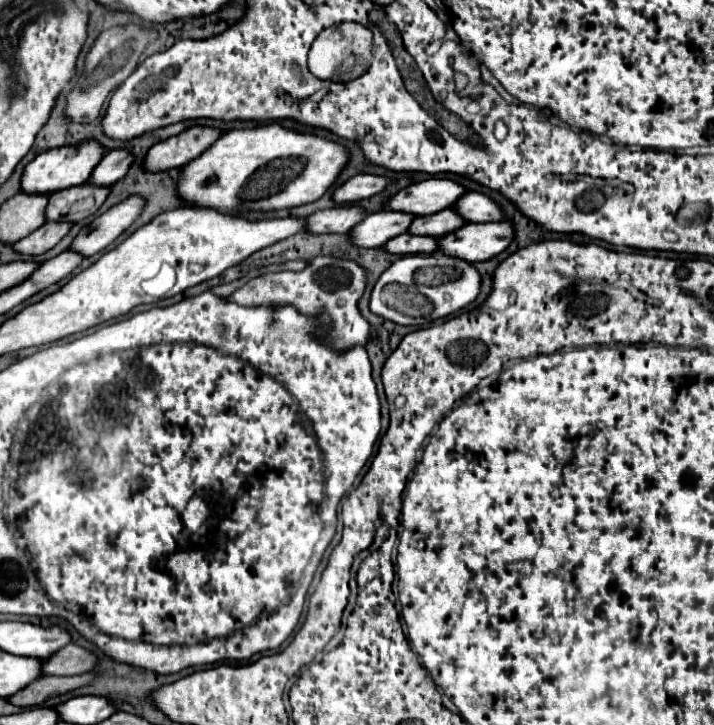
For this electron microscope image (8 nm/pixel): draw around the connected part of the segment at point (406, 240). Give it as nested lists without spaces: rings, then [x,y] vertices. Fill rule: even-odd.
[[[402,234],[394,242],[386,242],[384,248],[392,254],[434,254],[438,252],[438,238]]]

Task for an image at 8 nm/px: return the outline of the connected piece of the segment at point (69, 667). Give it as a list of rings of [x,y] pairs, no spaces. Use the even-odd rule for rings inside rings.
[[[68,644],[44,662],[48,676],[76,676],[90,672],[98,666],[98,656],[78,644]]]

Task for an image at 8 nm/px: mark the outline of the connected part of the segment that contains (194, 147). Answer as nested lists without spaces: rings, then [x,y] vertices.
[[[190,126],[184,132],[154,144],[146,154],[146,170],[182,168],[190,160],[204,154],[224,132],[210,126]]]

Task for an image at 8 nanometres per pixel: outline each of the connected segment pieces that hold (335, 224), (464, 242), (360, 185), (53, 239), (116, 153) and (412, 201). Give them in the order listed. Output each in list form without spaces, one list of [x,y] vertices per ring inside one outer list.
[[[336,206],[328,210],[318,210],[312,216],[308,216],[308,232],[314,234],[348,234],[356,222],[362,222],[362,218],[368,216],[366,208],[362,206]]]
[[[488,222],[488,224],[466,224],[456,232],[440,238],[440,252],[458,256],[468,262],[484,262],[502,254],[514,240],[514,224]]]
[[[358,174],[358,176],[350,178],[348,182],[344,182],[340,188],[336,188],[332,198],[336,204],[350,204],[350,202],[370,198],[374,194],[380,194],[388,184],[390,184],[390,180],[384,176]]]
[[[44,222],[38,230],[34,230],[32,234],[28,234],[26,238],[22,238],[20,242],[14,244],[14,250],[22,252],[22,254],[30,254],[30,256],[38,256],[48,252],[52,246],[56,246],[72,228],[72,222]]]
[[[116,148],[100,160],[100,164],[94,168],[90,180],[98,186],[112,186],[114,182],[118,182],[120,178],[126,176],[126,170],[130,170],[132,162],[134,162],[134,156],[130,150]]]
[[[428,178],[400,190],[396,196],[390,198],[388,206],[390,210],[410,212],[416,216],[430,216],[438,210],[452,208],[454,202],[462,198],[462,194],[466,194],[466,188],[454,180]]]

